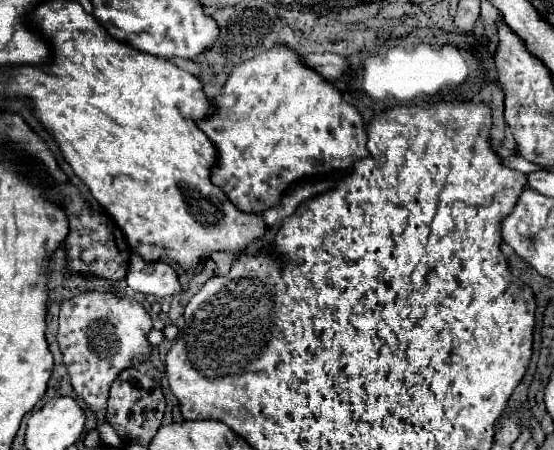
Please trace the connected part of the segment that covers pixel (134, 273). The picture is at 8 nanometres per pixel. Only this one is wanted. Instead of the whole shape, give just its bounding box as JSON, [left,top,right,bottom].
[126,255,180,297]

